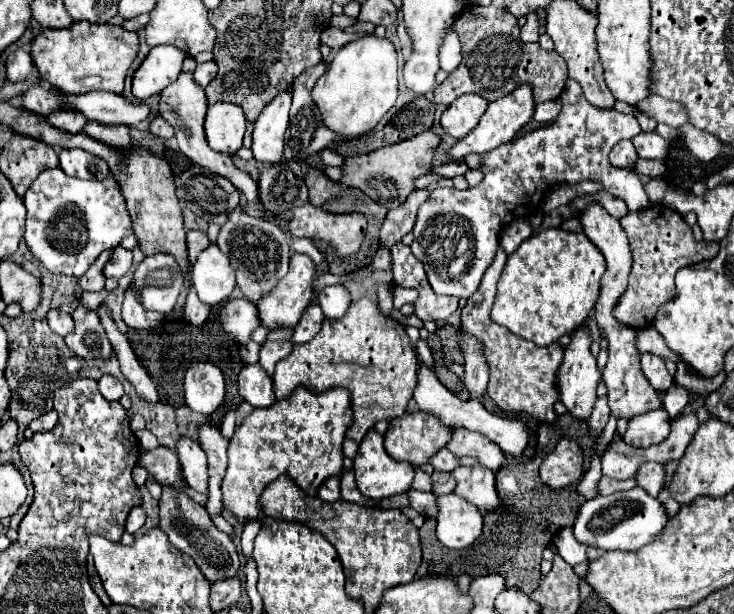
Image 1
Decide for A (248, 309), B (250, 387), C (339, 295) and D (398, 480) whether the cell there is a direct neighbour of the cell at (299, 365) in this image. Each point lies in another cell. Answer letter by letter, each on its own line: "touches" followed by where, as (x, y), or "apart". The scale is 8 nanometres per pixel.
A: apart
B: touches (273, 389)
C: touches (342, 316)
D: touches (366, 434)

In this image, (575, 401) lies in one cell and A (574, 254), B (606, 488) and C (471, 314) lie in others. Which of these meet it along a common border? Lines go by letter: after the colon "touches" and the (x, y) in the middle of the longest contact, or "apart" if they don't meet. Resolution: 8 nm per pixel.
A: touches (576, 329)
B: apart
C: touches (556, 375)

